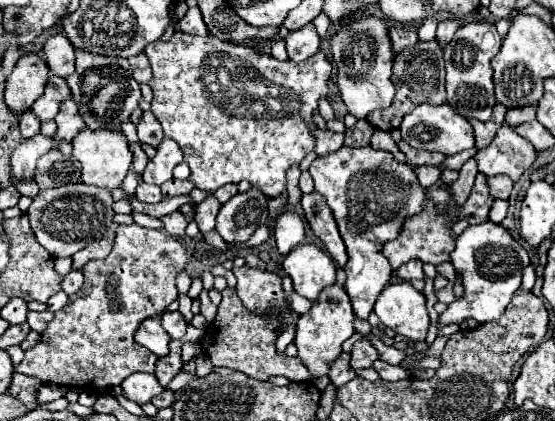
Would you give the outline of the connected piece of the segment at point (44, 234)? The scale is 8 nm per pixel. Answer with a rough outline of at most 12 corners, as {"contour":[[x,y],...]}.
{"contour":[[82,182],[28,208],[38,244],[74,256],[112,224],[112,194]]}

